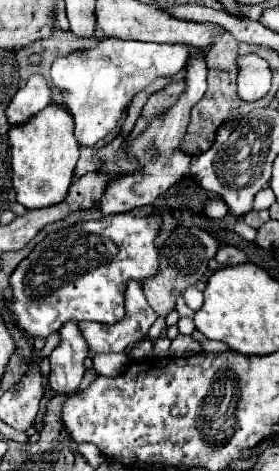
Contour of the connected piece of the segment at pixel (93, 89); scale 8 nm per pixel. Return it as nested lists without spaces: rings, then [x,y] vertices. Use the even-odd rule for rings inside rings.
[[[118,37],[98,39],[94,47],[84,51],[74,51],[66,57],[58,57],[52,65],[52,83],[64,95],[64,107],[74,117],[74,133],[80,147],[92,147],[104,141],[116,123],[126,115],[126,107],[136,99],[138,93],[146,91],[160,77],[174,77],[184,69],[190,57],[190,47],[186,45],[164,45],[146,41],[126,41]]]

